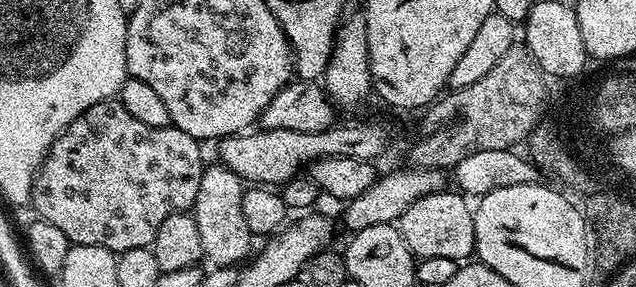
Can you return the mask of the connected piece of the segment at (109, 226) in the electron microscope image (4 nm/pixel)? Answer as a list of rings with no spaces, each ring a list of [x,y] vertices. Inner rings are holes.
[[[120,100],[100,102],[91,108],[87,108],[71,125],[66,126],[63,133],[57,135],[49,151],[45,153],[45,159],[41,161],[37,175],[33,178],[31,206],[37,209],[36,217],[40,221],[55,224],[55,228],[60,228],[63,231],[63,236],[67,236],[69,243],[74,246],[98,246],[99,248],[107,248],[115,255],[127,252],[131,248],[152,247],[155,232],[167,216],[192,211],[195,196],[199,192],[203,169],[201,146],[202,143],[198,139],[187,136],[187,132],[183,132],[178,126],[170,124],[163,128],[151,128],[151,124],[142,124],[140,120],[135,120],[135,116],[131,116],[131,112],[127,112],[127,108],[123,108]]]

